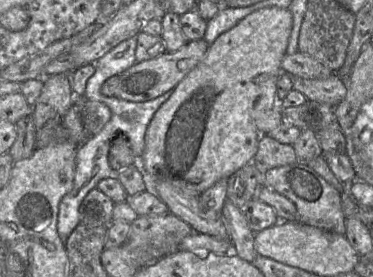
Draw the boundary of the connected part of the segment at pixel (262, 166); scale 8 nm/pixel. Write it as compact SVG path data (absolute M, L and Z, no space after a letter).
M261 135L253 163L260 175L276 167L294 164L298 161L293 145L282 144L269 135Z

